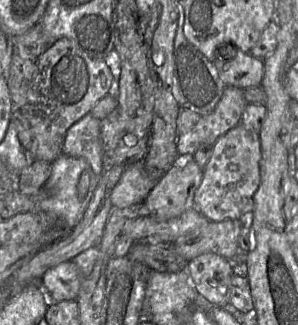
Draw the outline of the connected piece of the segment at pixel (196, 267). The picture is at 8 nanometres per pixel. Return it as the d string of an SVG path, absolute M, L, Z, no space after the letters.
M205 253L188 261L187 270L197 291L210 303L224 308L230 304L232 263L226 258Z

